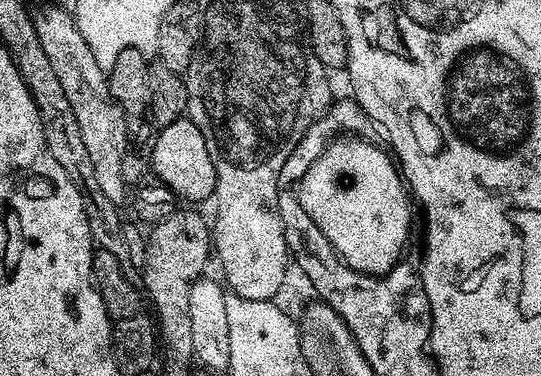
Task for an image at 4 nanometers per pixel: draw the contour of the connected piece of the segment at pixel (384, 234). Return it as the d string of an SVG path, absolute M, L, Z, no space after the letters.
M344 134L332 140L320 152L313 166L305 170L305 178L301 178L297 185L297 195L305 214L313 218L317 230L321 230L325 238L329 238L335 253L349 267L364 272L367 276L383 276L400 263L402 256L399 255L411 232L412 201L396 161L386 151L383 153L377 145L370 144L367 140L358 140L357 137L355 134Z

